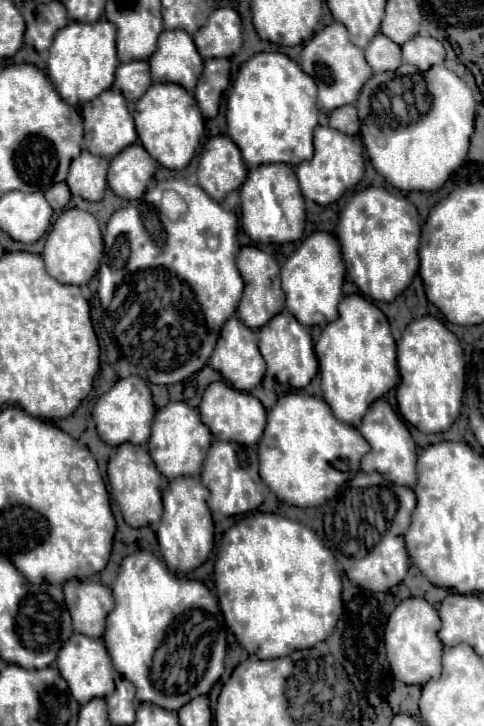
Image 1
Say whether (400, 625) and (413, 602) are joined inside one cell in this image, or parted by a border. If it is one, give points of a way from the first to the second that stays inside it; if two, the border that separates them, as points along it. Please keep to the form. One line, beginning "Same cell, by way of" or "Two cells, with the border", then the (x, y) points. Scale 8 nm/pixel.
Same cell, by way of (404, 623)

